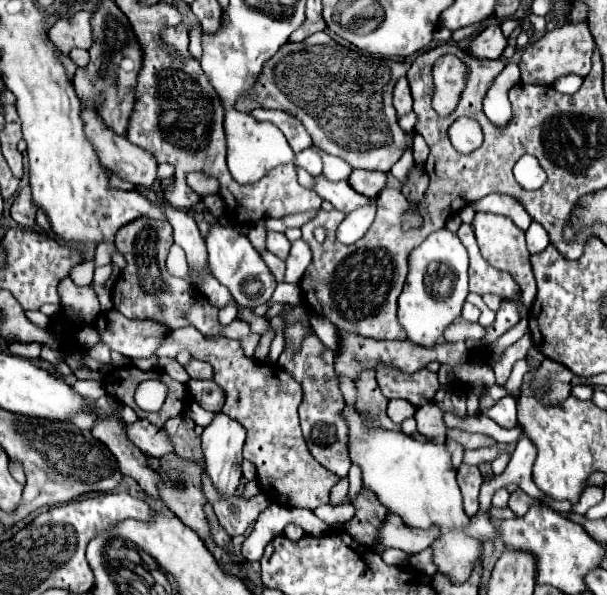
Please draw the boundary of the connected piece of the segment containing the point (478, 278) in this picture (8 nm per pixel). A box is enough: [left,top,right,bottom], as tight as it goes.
[457,225,529,317]

